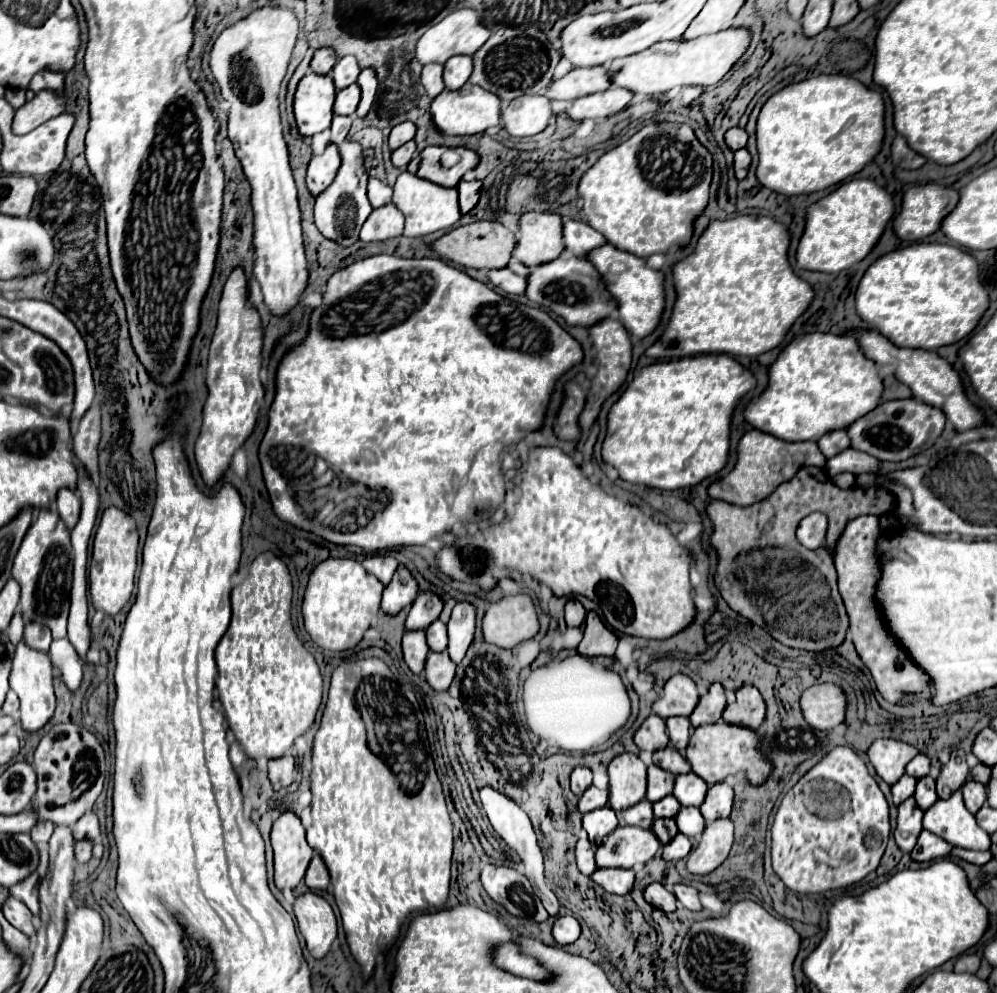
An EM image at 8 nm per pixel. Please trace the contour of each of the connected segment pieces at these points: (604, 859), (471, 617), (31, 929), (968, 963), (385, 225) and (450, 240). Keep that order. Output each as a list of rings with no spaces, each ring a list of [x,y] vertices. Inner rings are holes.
[[[617,827],[615,835],[611,835],[597,849],[595,861],[597,867],[623,867],[631,869],[635,865],[647,863],[655,857],[661,843],[657,835],[649,829],[641,827]]]
[[[459,601],[453,607],[451,619],[447,623],[447,627],[449,627],[449,647],[447,647],[447,653],[451,655],[451,659],[455,663],[459,663],[465,657],[465,653],[467,653],[471,641],[473,641],[475,619],[477,619],[475,605],[471,605],[467,601]]]
[[[9,897],[5,903],[3,903],[3,913],[5,913],[5,919],[17,927],[19,931],[23,931],[25,935],[33,937],[35,935],[35,919],[33,919],[33,913],[27,909],[27,905],[23,905],[19,899],[15,897]]]
[[[961,955],[955,961],[955,971],[965,971],[965,973],[977,973],[981,967],[981,957],[979,955]]]
[[[385,205],[375,209],[369,219],[363,223],[359,239],[361,241],[385,241],[403,235],[403,215],[395,209],[395,205]]]
[[[477,221],[465,227],[457,227],[433,243],[433,251],[449,261],[455,261],[471,269],[503,269],[507,267],[515,249],[515,235],[497,221]]]

